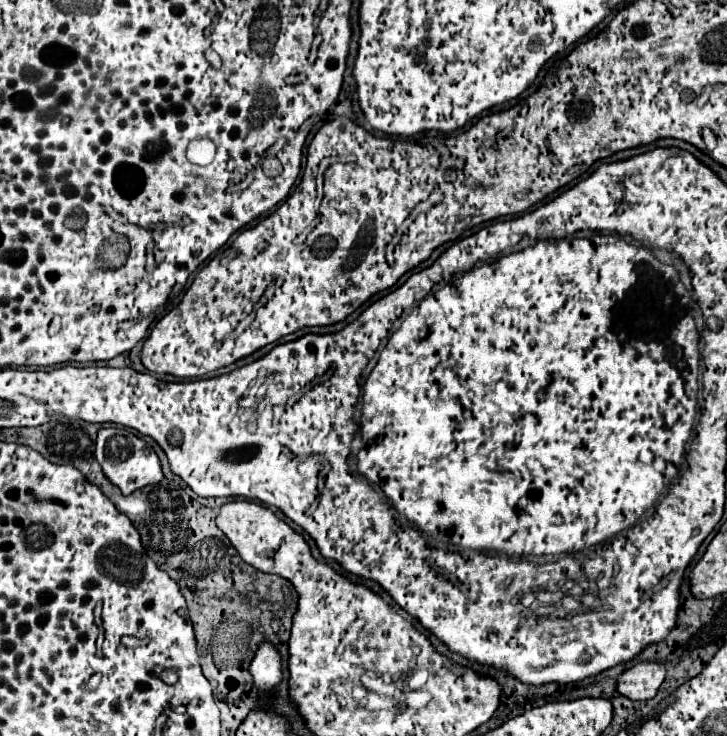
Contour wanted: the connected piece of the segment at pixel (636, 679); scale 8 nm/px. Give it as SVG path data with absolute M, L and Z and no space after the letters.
M638 662L616 678L616 692L628 700L650 700L666 678L666 668L658 662Z

